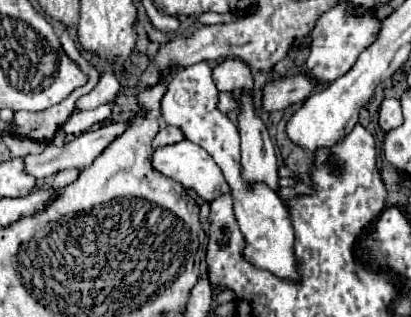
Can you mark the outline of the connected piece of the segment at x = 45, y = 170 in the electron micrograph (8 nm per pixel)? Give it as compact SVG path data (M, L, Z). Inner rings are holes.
M110 123L96 131L86 131L62 147L48 145L40 155L24 155L26 173L40 179L52 177L62 169L88 167L108 145L126 129L126 123Z

